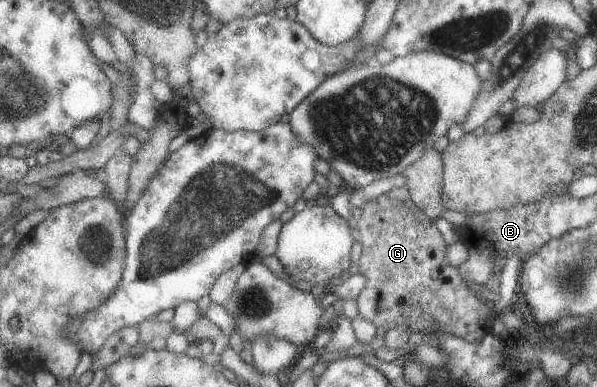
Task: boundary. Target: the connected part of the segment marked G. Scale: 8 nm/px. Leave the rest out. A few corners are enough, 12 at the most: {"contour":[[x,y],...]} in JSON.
{"contour":[[406,187],[365,202],[357,316],[473,342],[493,314]]}

